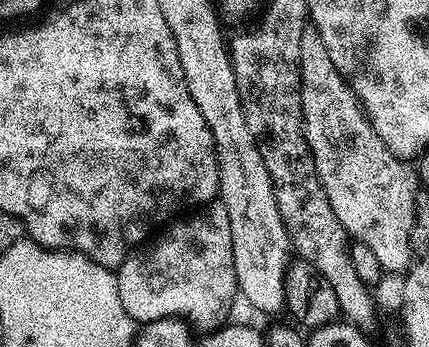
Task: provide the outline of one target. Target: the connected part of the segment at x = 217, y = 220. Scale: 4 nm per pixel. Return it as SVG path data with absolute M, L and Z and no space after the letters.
M216 199L176 220L167 231L152 249L132 252L119 266L119 294L121 303L125 303L125 311L136 323L178 317L196 330L220 328L230 318L227 316L231 313L231 304L235 297L237 301L239 293L233 267L229 211L225 211L222 201Z

